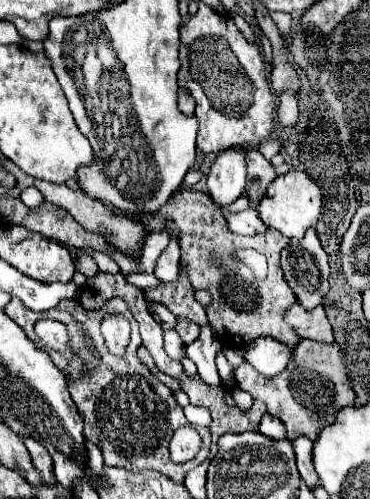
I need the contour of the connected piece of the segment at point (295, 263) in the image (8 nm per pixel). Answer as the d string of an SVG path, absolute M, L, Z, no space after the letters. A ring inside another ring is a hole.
M308 229L302 239L290 239L288 247L282 249L282 271L284 271L286 283L292 287L292 291L296 293L298 303L304 309L312 311L314 307L322 305L322 301L328 293L330 267L328 267L328 255L324 253L314 229Z

